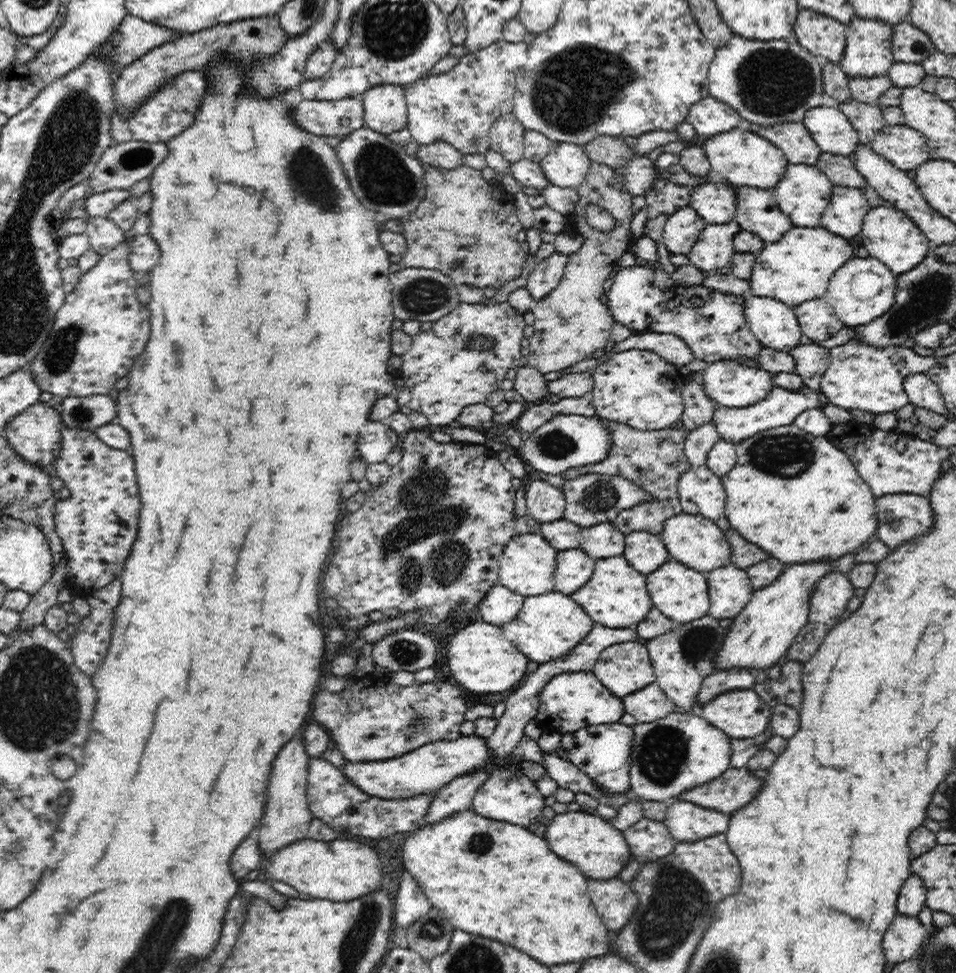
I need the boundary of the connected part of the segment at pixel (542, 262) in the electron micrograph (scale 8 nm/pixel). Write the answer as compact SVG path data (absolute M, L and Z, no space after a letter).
M556 250L550 256L538 260L526 285L535 302L550 295L553 288L558 286L570 256L571 254L562 254Z

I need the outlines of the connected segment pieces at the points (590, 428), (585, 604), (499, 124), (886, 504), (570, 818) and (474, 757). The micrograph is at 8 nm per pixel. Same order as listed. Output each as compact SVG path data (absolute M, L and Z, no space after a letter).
M555 414L532 434L524 436L524 442L518 450L518 454L520 454L522 462L533 467L531 475L535 476L543 472L558 479L558 476L568 468L594 464L594 462L604 460L608 456L610 448L610 433L600 423L598 416Z
M622 556L614 558L597 559L594 576L588 584L584 584L578 592L570 596L576 604L588 612L588 616L608 628L630 628L632 624L638 624L646 618L646 614L652 610L652 600L646 590L646 576L630 568L630 564Z
M512 115L499 116L490 129L491 148L511 164L524 159L524 125Z
M910 493L875 497L878 526L876 537L894 552L901 544L926 534L934 524L928 497Z
M580 810L558 814L546 830L546 842L560 858L576 864L586 874L586 878L606 880L616 877L624 868L623 864L626 864L628 856L632 854L622 834L608 820Z
M476 733L467 736L461 734L456 740L428 743L392 760L374 762L374 764L346 762L341 769L344 775L367 795L386 800L407 799L418 795L432 795L460 776L476 774L476 771L492 774L491 772L496 769L504 771L510 770L512 766L519 768L524 759L513 753L514 751L508 758L499 762L489 750L487 738Z

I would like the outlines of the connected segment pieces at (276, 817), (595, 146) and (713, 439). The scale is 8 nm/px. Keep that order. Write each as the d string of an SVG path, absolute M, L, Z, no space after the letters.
M302 737L290 740L274 760L270 784L268 784L268 804L260 820L260 840L258 844L264 856L274 854L278 848L284 848L286 844L300 840L306 836L312 819L315 817L307 803L307 777L309 774L309 760L311 756L306 752Z
M600 134L582 147L591 163L614 168L622 167L634 158L633 148L629 148L621 137Z
M713 421L707 422L688 433L684 452L693 466L705 466L708 451L721 440Z

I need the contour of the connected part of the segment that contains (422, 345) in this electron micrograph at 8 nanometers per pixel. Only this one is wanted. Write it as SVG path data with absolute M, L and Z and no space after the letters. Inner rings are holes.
M508 300L500 304L461 302L429 330L412 336L412 346L401 356L402 368L395 374L396 388L391 391L392 396L396 396L400 404L424 414L432 429L455 425L465 406L485 403L488 394L501 388L506 372L518 367L526 326L524 314L514 309ZM480 334L495 338L495 349L478 351L466 348L465 341Z

